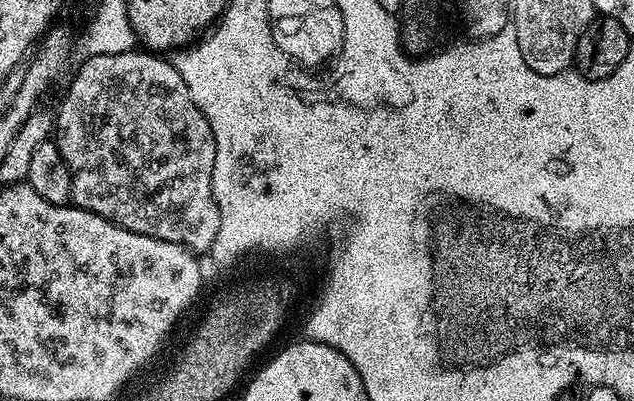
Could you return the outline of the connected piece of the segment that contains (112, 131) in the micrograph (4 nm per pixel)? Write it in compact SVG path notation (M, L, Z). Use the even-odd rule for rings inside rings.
M134 48L122 54L91 54L77 70L61 107L55 110L55 141L67 168L73 177L72 205L81 210L90 210L93 214L103 216L117 226L127 228L136 234L151 236L159 240L174 242L187 246L194 252L212 251L215 232L219 232L219 208L213 198L213 169L215 168L215 136L211 132L211 124L207 116L191 100L191 92L187 92L187 84L183 84L183 76L176 65L165 56L153 52L142 52Z

